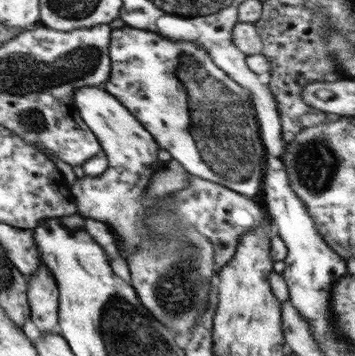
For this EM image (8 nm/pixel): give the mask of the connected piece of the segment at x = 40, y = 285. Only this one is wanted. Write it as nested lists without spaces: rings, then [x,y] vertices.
[[[42,262],[28,278],[27,289],[30,318],[41,334],[60,334],[59,310],[61,296],[57,280]]]

